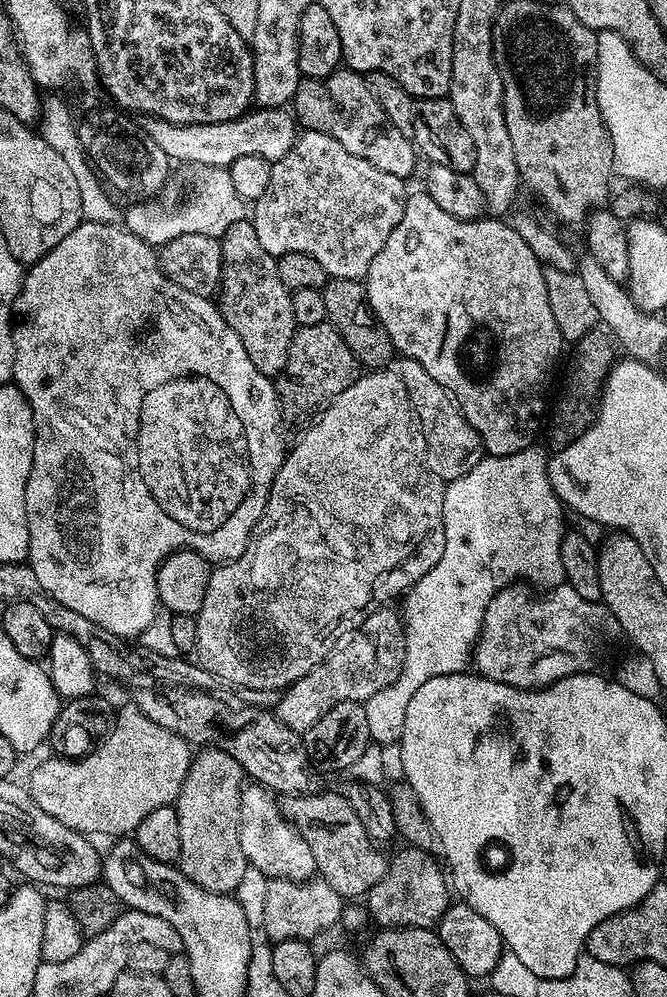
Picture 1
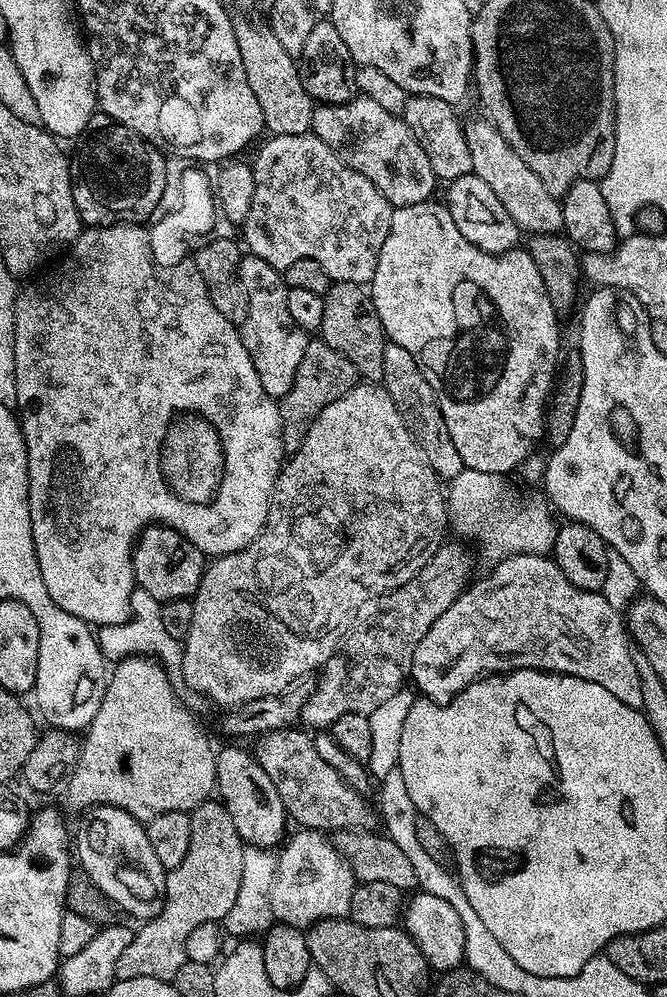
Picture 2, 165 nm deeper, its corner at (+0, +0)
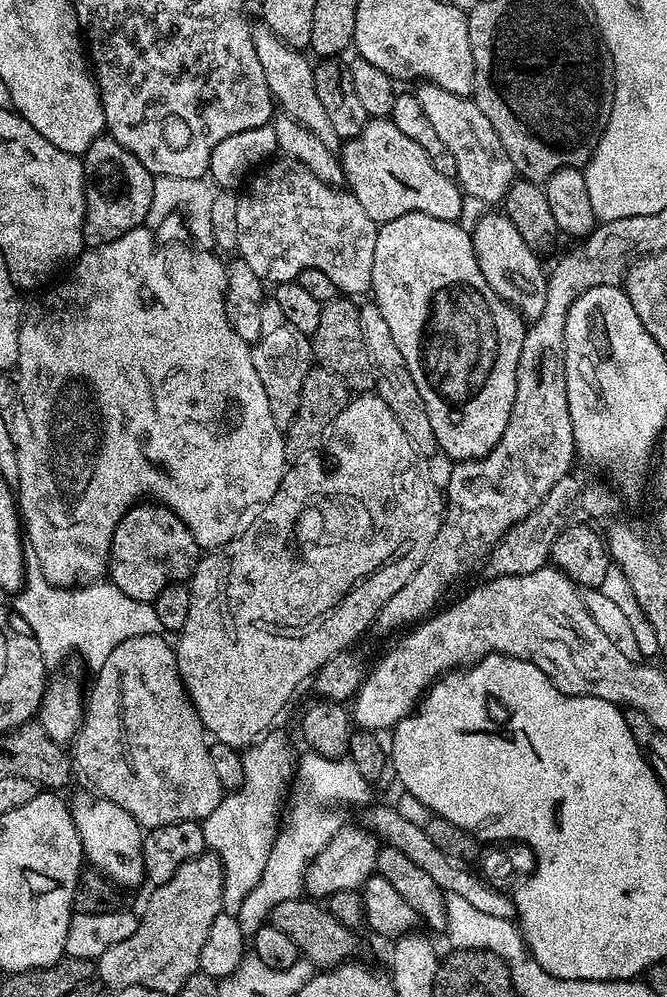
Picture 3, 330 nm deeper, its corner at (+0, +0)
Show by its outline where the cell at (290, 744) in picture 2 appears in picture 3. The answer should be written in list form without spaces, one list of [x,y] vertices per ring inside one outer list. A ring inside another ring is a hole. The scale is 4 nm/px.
[[[374,804],[363,809],[365,812],[362,824],[369,832],[379,837],[387,847],[402,850],[402,854],[406,854],[410,862],[415,862],[422,870],[426,870],[426,874],[430,874],[430,878],[434,878],[434,882],[438,882],[438,886],[446,894],[466,898],[466,902],[470,902],[470,906],[474,906],[476,910],[482,910],[482,914],[490,914],[493,918],[506,918],[507,920],[515,917],[516,906],[513,897],[509,896],[507,891],[492,887],[473,869],[472,873],[468,869],[471,867],[448,859],[446,854],[442,854],[442,850],[438,850],[438,846],[434,846],[434,842],[430,842],[430,834],[426,834],[423,823],[410,818],[402,818],[402,814],[398,814],[395,806],[383,808],[380,804]]]

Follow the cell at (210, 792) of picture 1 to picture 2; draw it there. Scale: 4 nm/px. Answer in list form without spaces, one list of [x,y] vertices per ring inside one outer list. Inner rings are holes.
[[[209,798],[190,813],[190,850],[182,858],[182,866],[165,875],[164,908],[154,918],[143,921],[135,929],[130,946],[118,958],[117,980],[126,978],[158,978],[175,981],[178,970],[189,960],[186,942],[193,930],[203,924],[223,921],[242,881],[243,838],[234,830],[234,822],[219,799]]]

